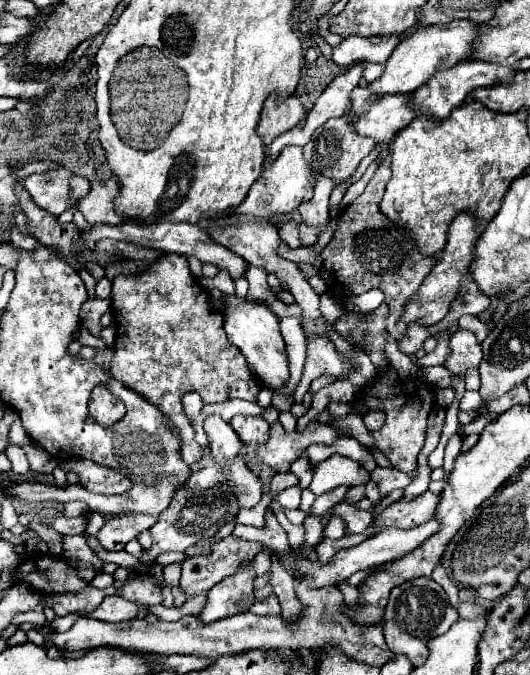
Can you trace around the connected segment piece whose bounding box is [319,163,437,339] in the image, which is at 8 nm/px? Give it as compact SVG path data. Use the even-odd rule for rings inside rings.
M379 165L365 191L351 205L341 207L337 231L321 253L325 265L319 273L325 279L327 287L335 293L337 303L345 313L353 311L356 315L362 315L361 311L351 307L351 297L357 293L365 293L367 289L379 287L385 293L385 301L389 305L387 331L393 339L401 339L405 337L407 329L407 323L403 321L403 309L413 297L413 293L417 293L429 271L435 267L437 259L421 255L417 241L411 241L411 235L405 231L405 227L395 225L381 213L379 203L389 179L389 165Z

